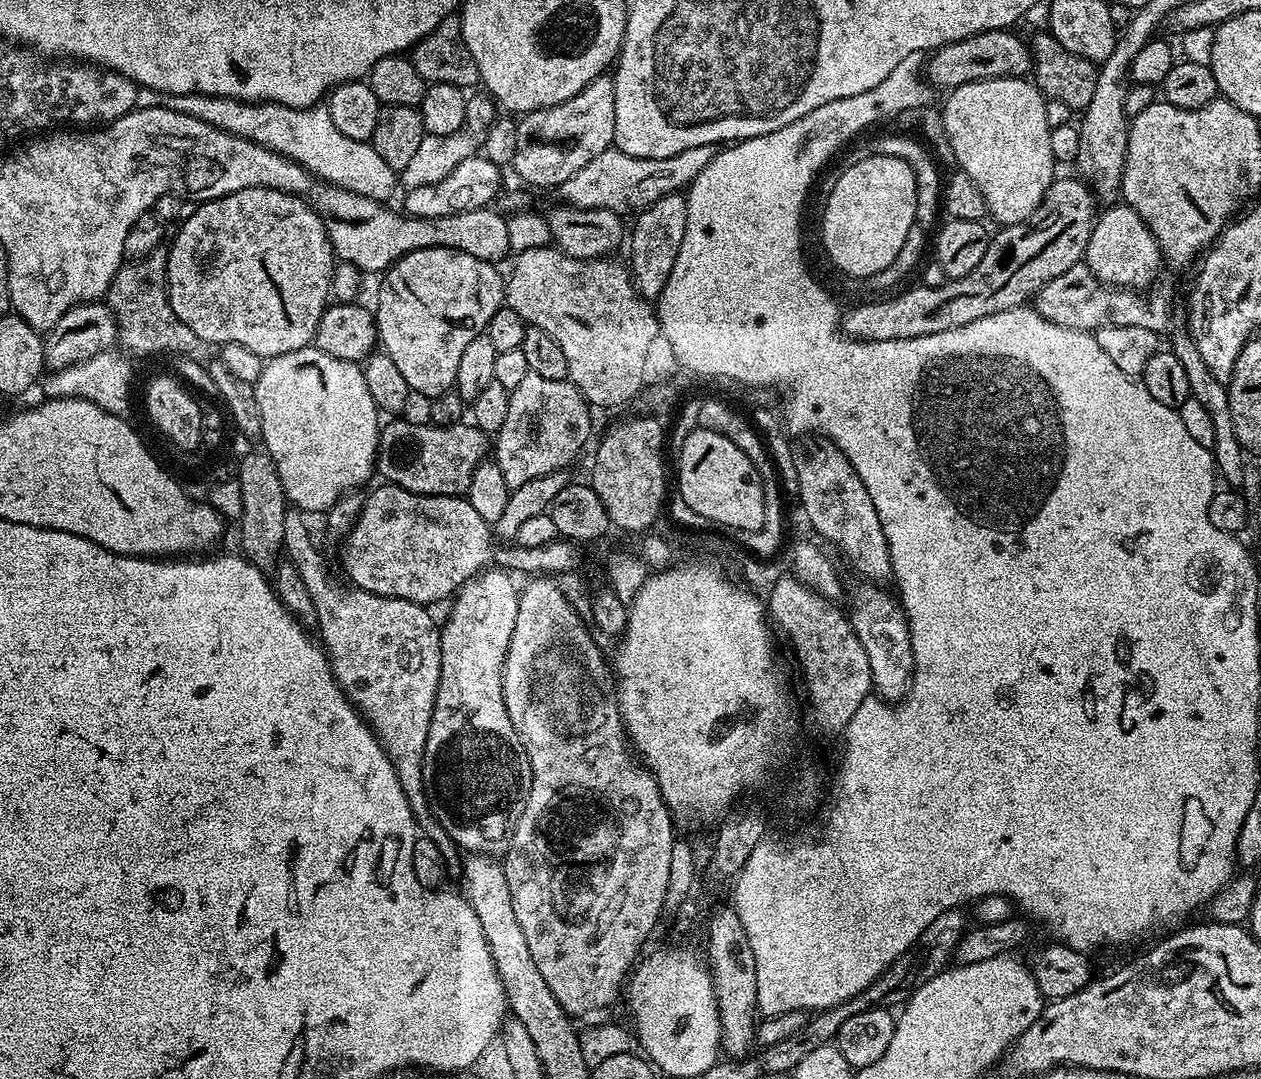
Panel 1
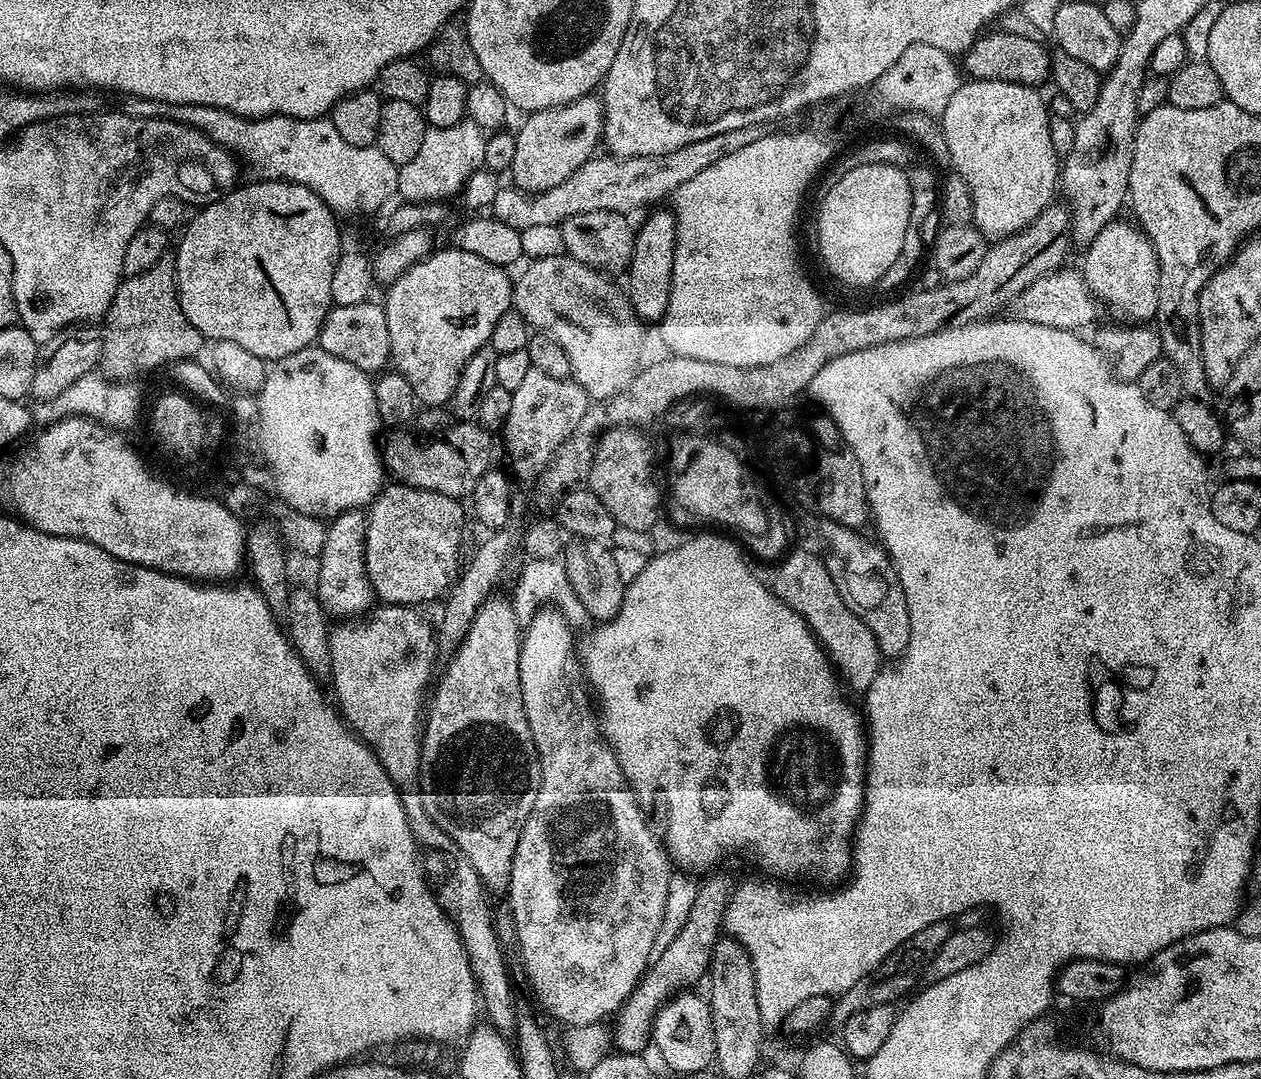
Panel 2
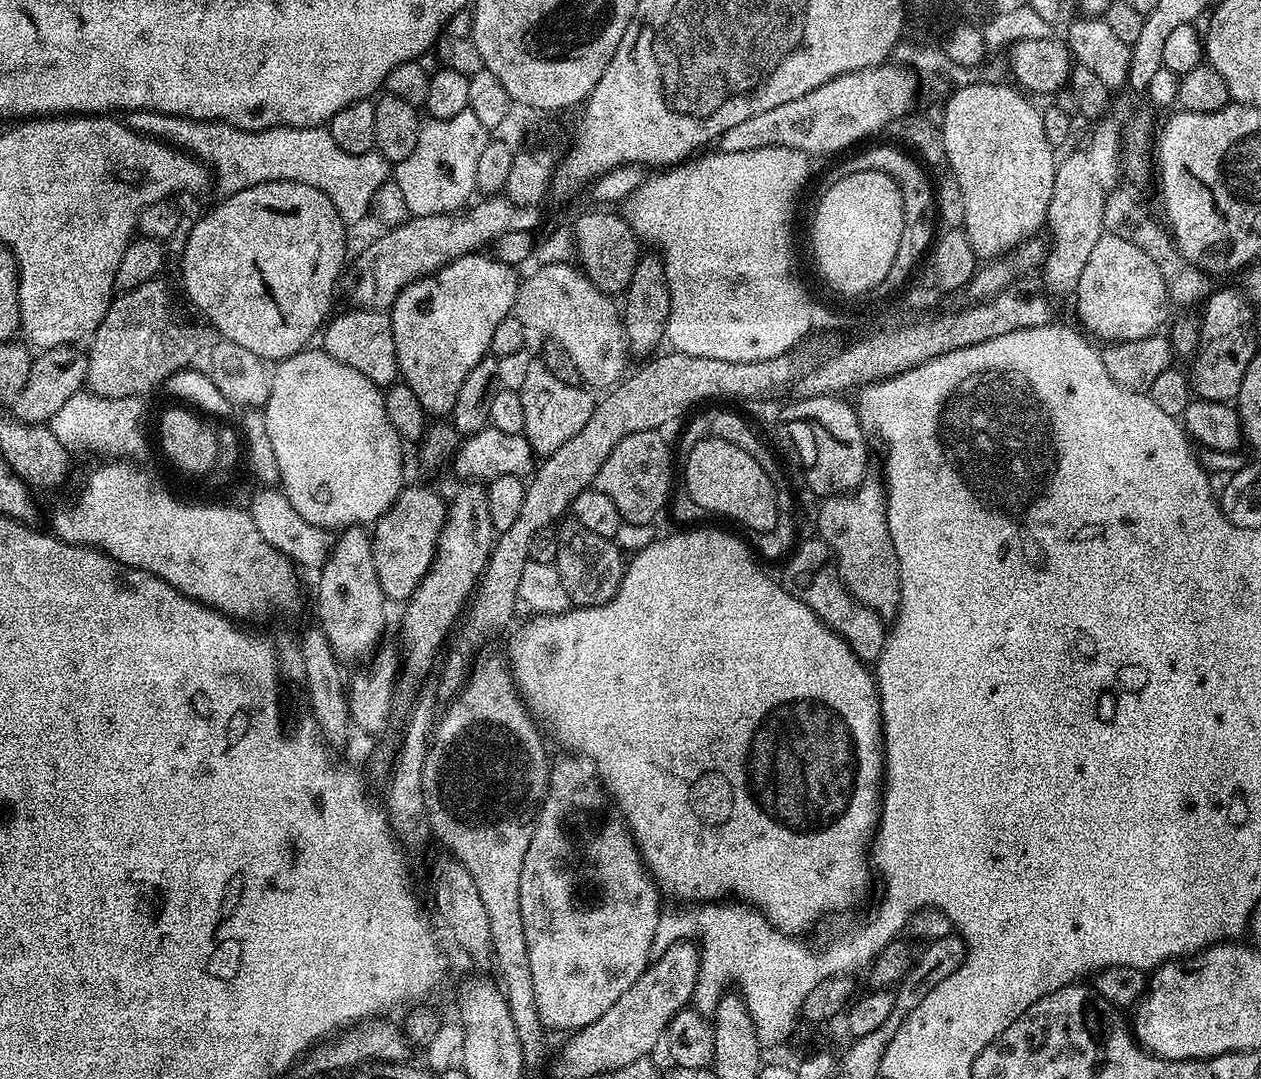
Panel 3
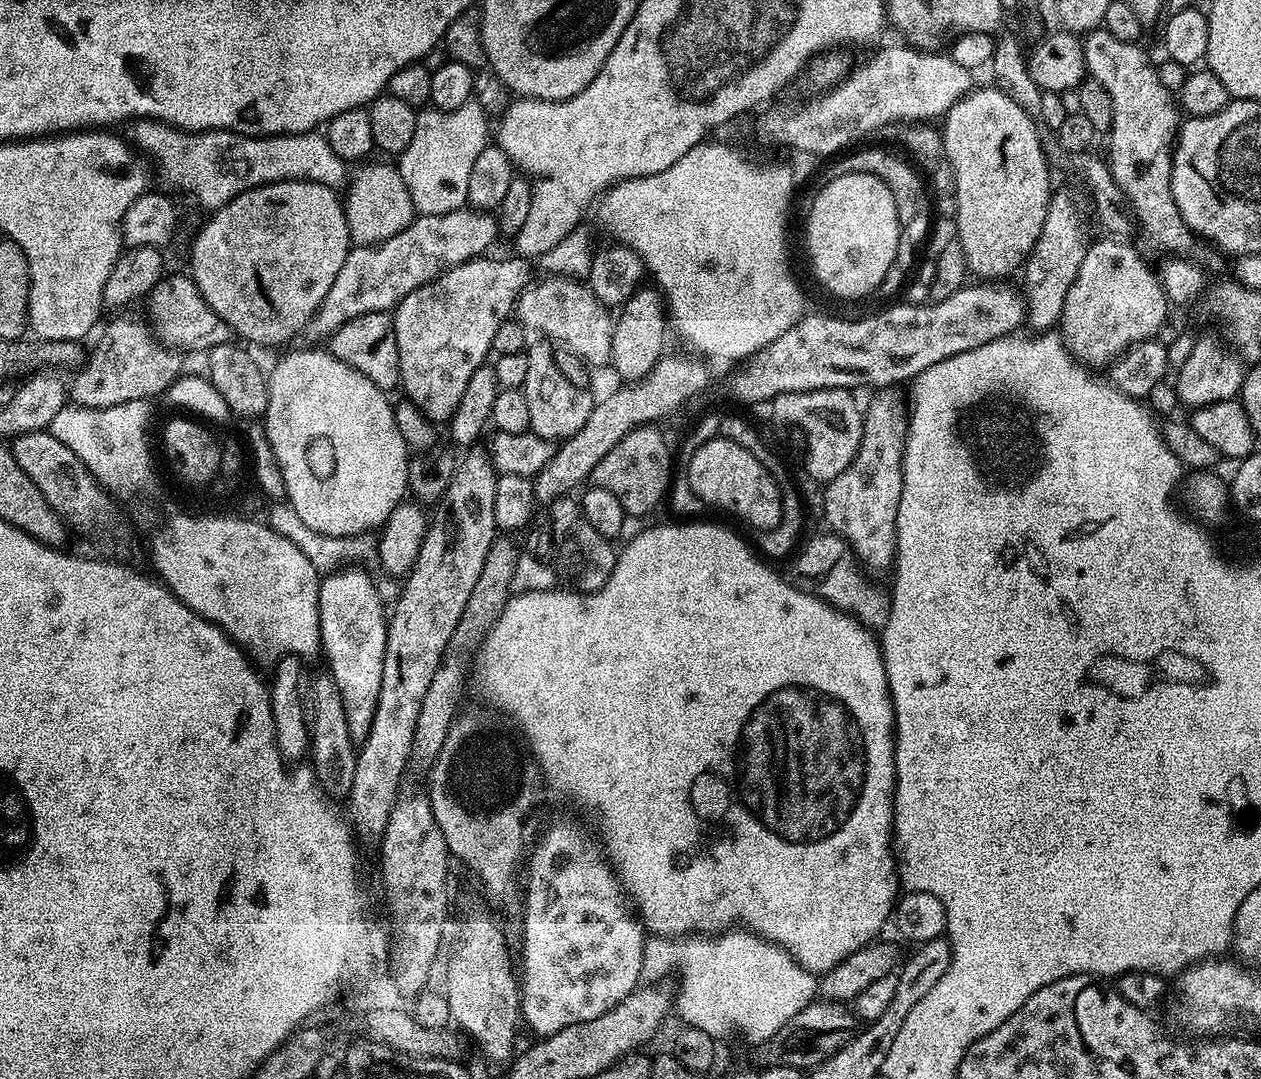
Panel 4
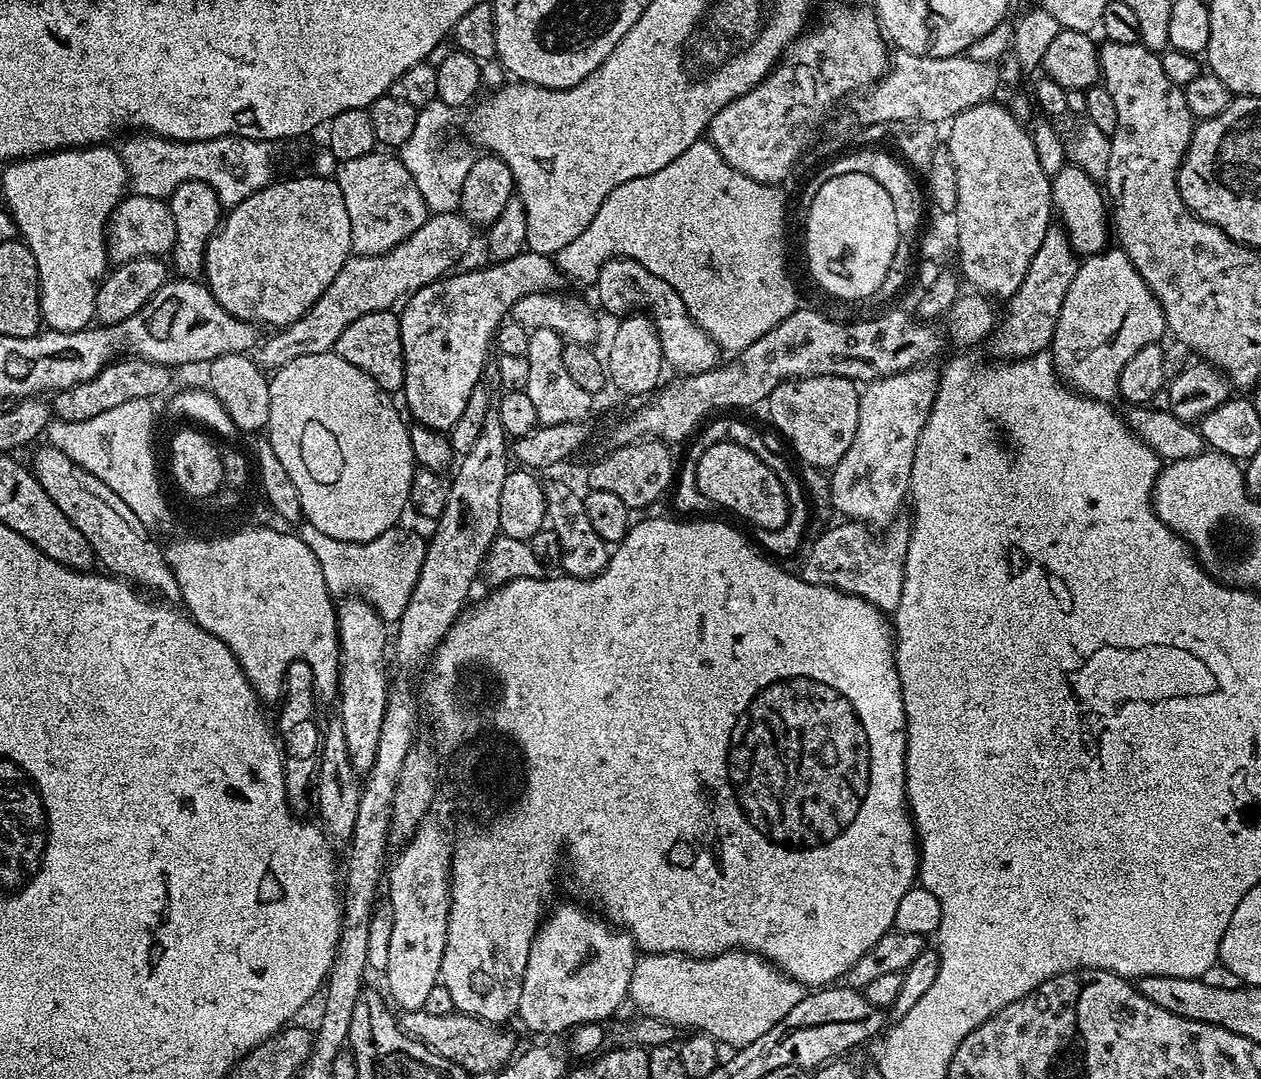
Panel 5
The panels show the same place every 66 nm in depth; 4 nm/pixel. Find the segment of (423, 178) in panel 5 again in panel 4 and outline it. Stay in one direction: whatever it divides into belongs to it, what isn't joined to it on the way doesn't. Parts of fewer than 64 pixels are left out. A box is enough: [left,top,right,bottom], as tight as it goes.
[396,96,490,215]

